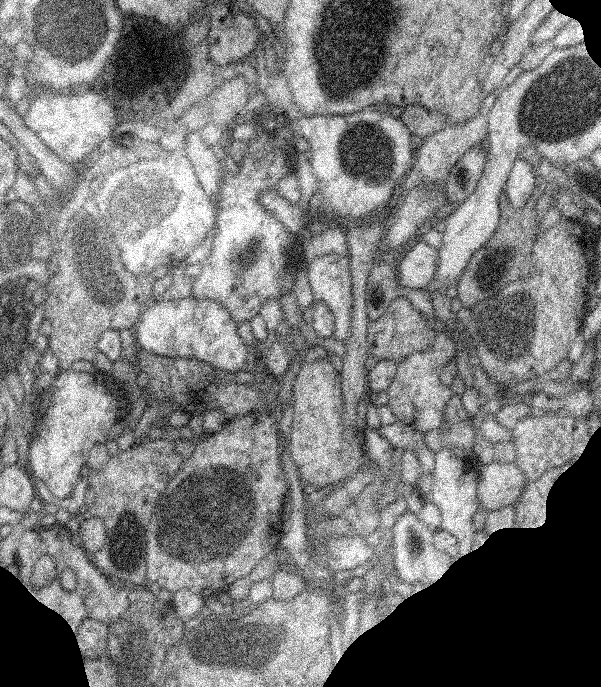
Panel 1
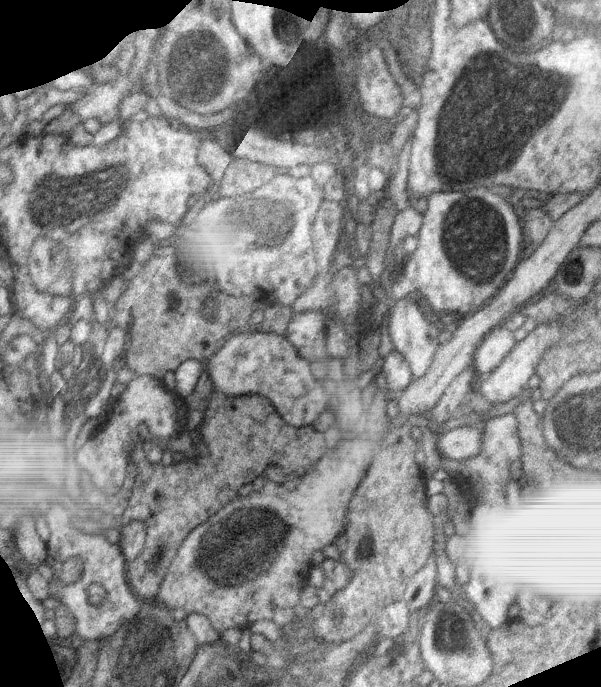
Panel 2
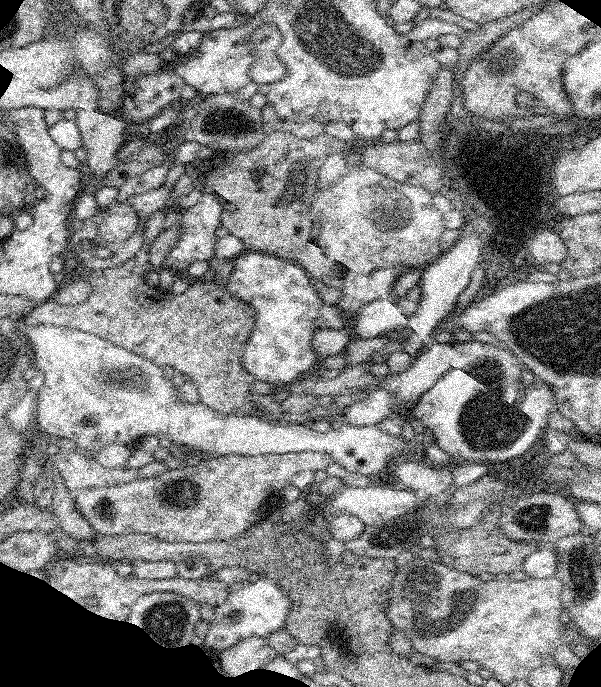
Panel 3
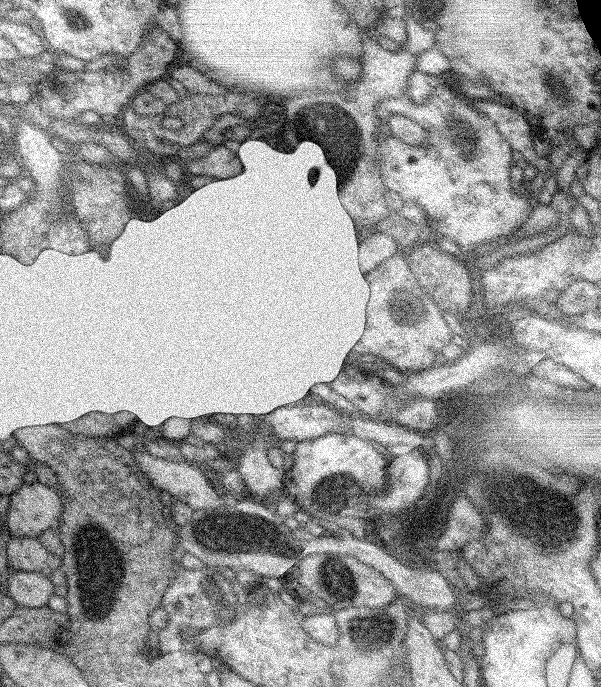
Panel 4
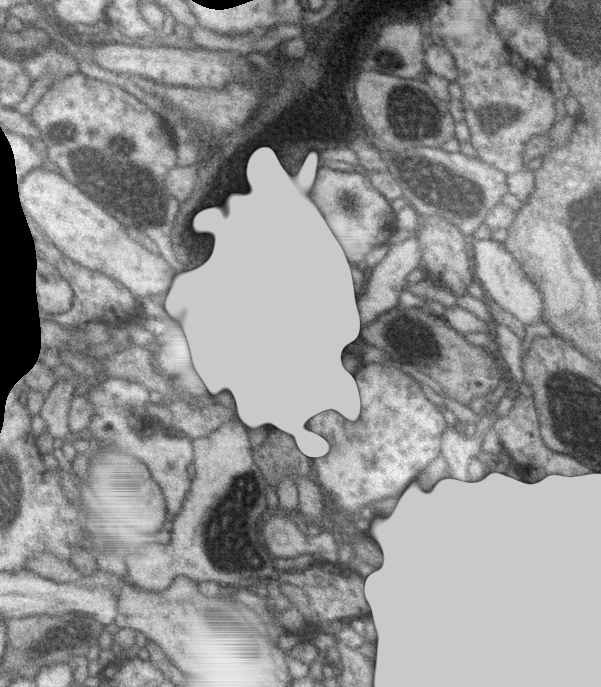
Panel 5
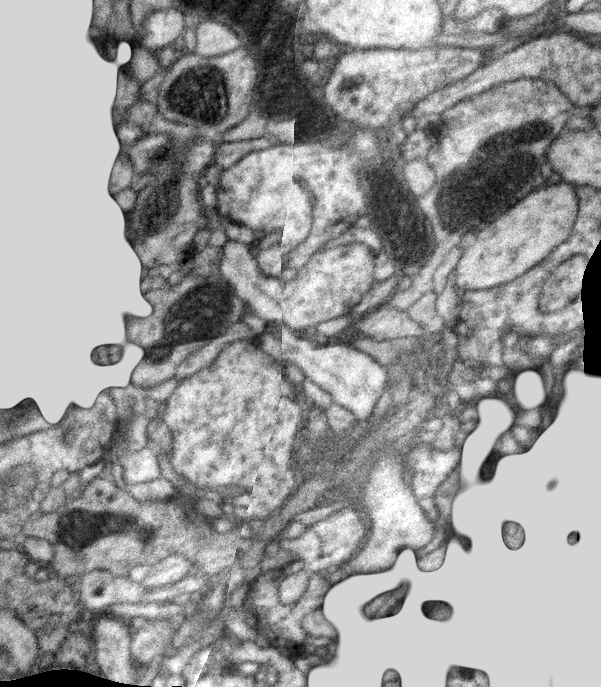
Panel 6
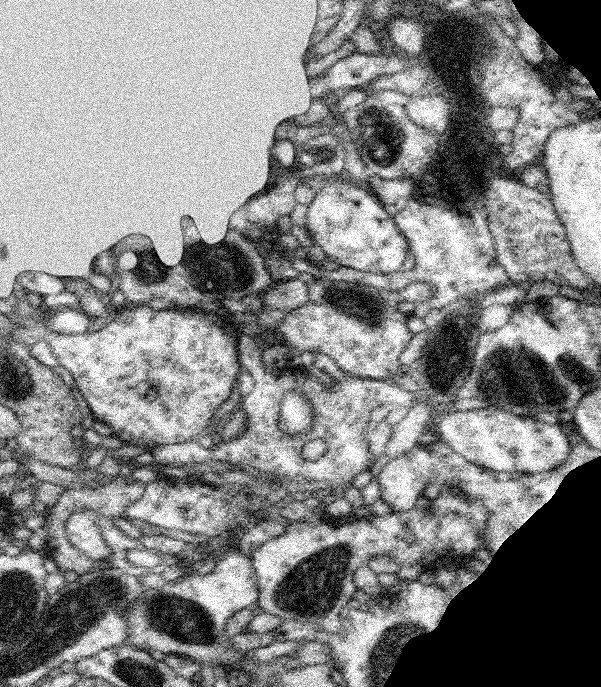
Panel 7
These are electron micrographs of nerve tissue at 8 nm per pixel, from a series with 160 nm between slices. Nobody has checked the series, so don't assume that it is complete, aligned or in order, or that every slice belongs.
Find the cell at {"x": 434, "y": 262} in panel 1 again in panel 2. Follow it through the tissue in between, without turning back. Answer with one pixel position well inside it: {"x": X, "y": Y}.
{"x": 500, "y": 343}

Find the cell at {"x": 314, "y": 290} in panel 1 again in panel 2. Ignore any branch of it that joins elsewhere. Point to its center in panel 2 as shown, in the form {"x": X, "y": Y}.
{"x": 414, "y": 337}

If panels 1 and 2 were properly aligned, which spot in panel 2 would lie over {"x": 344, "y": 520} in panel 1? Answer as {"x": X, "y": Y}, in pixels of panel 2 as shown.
{"x": 378, "y": 585}

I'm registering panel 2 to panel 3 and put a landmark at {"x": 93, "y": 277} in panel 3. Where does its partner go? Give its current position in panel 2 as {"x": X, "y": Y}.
{"x": 134, "y": 509}

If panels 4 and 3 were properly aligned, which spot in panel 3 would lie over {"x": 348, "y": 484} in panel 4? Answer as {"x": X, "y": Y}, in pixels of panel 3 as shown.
{"x": 478, "y": 410}

